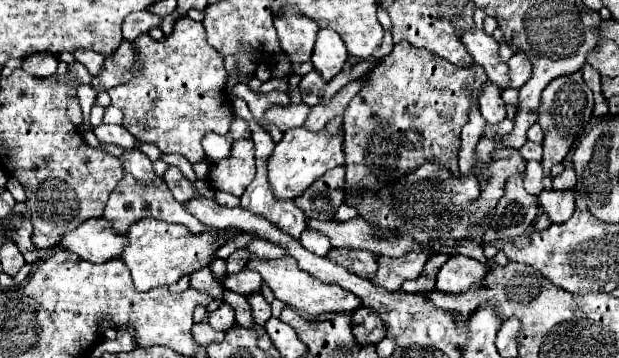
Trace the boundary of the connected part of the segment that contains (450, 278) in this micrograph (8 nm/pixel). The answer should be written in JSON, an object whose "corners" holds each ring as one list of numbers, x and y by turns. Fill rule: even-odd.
{"corners":[[452,256,438,272,436,290,458,294,472,288,476,282,480,282,488,272,488,266,468,258,468,256]]}

